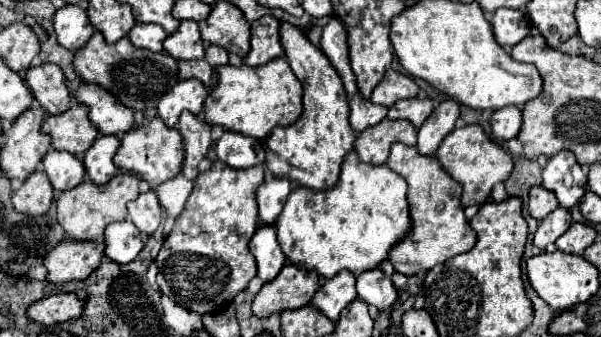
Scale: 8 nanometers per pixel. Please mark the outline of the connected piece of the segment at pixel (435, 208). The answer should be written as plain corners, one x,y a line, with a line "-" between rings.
394,143
386,165
402,175
408,183
408,203
412,217
412,233
398,243
388,255
394,271
404,275
414,275
422,269
432,269
460,253
470,251
476,245
476,233
464,217
464,207
460,205
462,185
454,181
438,163
436,157
424,157
414,147

